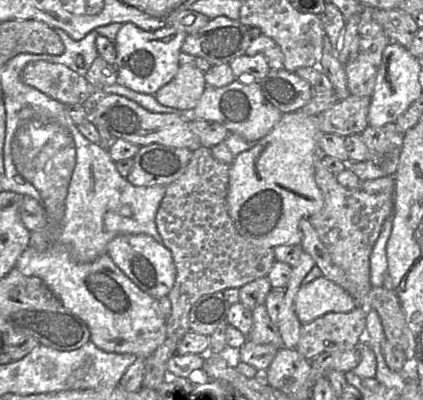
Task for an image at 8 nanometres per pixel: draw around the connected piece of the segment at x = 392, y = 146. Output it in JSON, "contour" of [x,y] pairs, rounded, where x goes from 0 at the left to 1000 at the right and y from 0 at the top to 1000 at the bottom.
{"contour":[[[920,308],[898,318],[870,315],[851,338],[870,375],[870,403],[882,405],[913,438],[931,438],[957,333],[934,308]]]}

